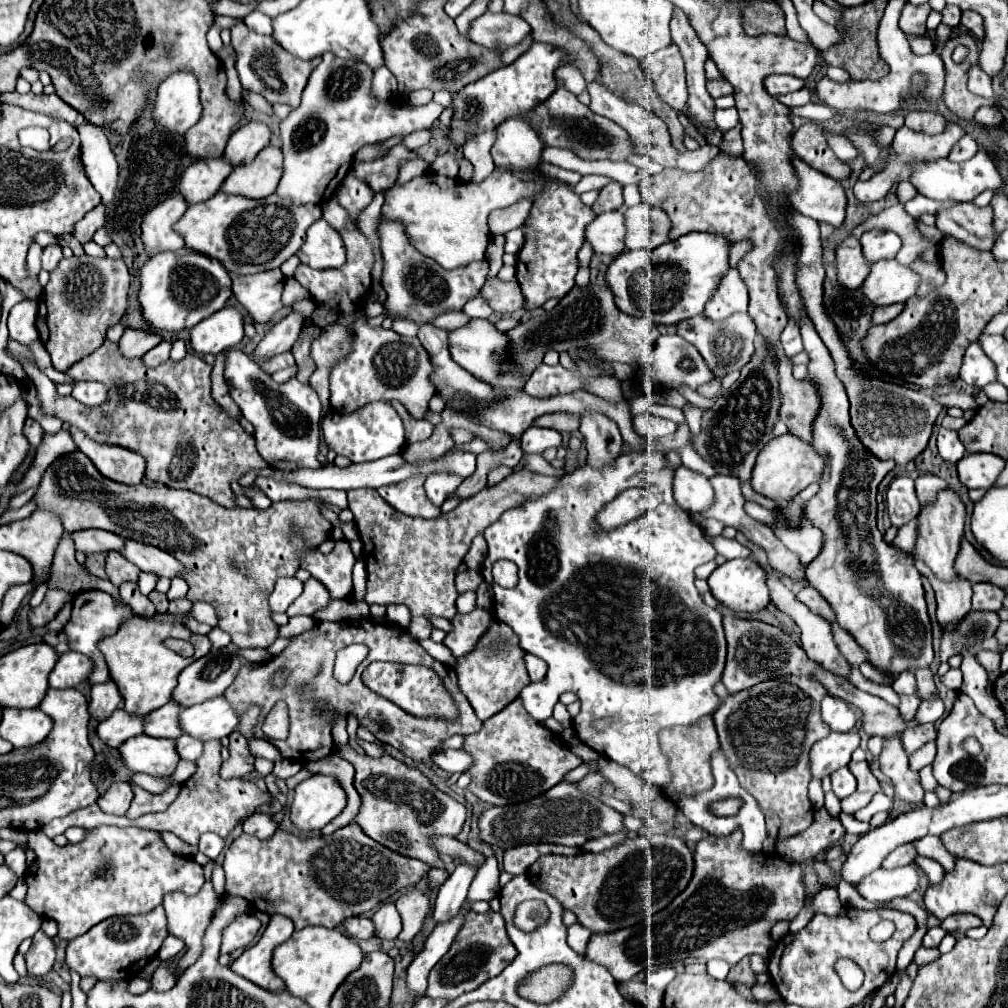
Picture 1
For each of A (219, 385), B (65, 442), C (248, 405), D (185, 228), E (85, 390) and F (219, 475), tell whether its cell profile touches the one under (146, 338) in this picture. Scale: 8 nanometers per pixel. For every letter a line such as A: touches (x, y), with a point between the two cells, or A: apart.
A: apart
B: apart
C: apart
D: apart
E: apart
F: touches (125, 355)

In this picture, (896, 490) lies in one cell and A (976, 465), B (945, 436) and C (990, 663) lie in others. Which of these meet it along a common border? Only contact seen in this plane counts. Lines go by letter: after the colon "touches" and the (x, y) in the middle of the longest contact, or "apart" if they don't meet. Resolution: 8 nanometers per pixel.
A: apart
B: apart
C: apart

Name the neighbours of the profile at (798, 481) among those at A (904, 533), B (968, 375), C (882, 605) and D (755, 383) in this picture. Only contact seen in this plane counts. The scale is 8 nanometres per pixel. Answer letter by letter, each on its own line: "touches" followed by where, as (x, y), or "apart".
A: apart
B: apart
C: touches (824, 460)
D: touches (758, 454)

